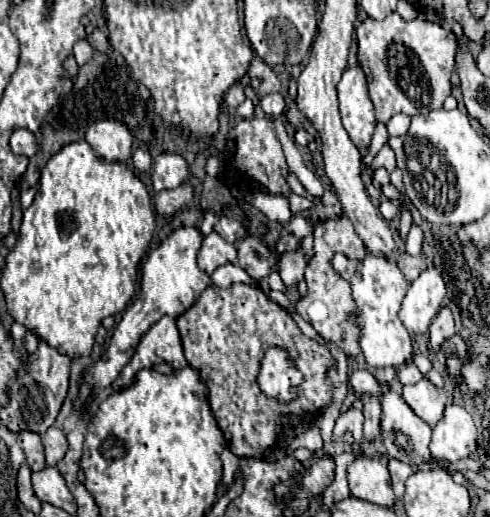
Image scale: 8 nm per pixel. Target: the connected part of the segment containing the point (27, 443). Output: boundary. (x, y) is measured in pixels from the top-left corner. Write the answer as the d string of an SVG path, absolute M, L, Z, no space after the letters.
M21 432L17 436L17 440L19 440L19 446L25 452L29 468L33 472L41 472L45 468L45 456L43 456L43 444L41 444L39 434L35 434L35 432Z

